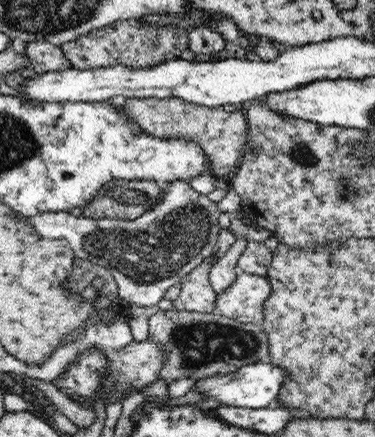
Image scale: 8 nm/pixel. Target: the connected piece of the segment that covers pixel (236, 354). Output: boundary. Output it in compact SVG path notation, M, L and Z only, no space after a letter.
M174 308L159 310L150 317L147 340L154 342L165 356L156 380L166 384L190 377L196 380L206 378L220 372L228 364L240 367L258 361L266 363L269 357L266 333L262 331L261 324L240 323L218 312L206 314Z

